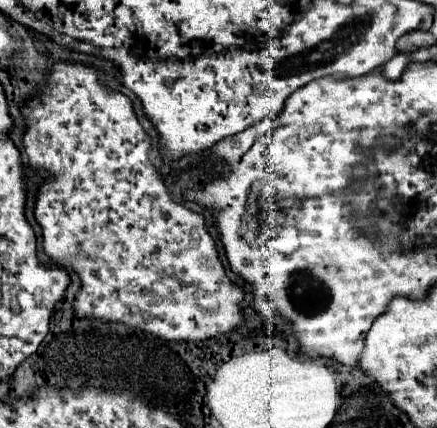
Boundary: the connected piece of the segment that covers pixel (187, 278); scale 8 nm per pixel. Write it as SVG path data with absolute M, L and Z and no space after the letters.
M57 63L55 69L49 73L49 81L47 81L43 93L45 95L39 95L37 99L31 99L29 105L21 109L25 121L29 123L27 131L25 131L25 137L23 137L25 151L29 155L29 163L31 163L31 167L45 169L51 175L51 179L47 183L43 183L38 190L34 215L37 223L43 227L45 253L55 263L59 263L63 267L73 267L77 271L77 275L83 279L83 289L81 289L81 293L77 295L77 299L73 303L77 315L81 315L81 317L99 317L99 319L105 319L105 321L125 323L129 327L153 333L153 335L169 339L169 341L203 341L203 339L215 337L217 333L227 333L233 327L241 325L243 315L241 315L239 303L243 301L243 287L231 283L229 277L225 275L225 269L223 269L223 265L217 257L217 251L215 251L215 241L205 229L205 219L201 215L197 215L195 211L189 211L187 207L177 205L169 197L169 191L163 183L163 177L149 163L151 141L149 141L147 133L143 131L141 123L137 121L131 101L125 95L121 95L119 91L105 89L99 83L97 69L87 67L87 65L79 65L79 63L77 65Z

